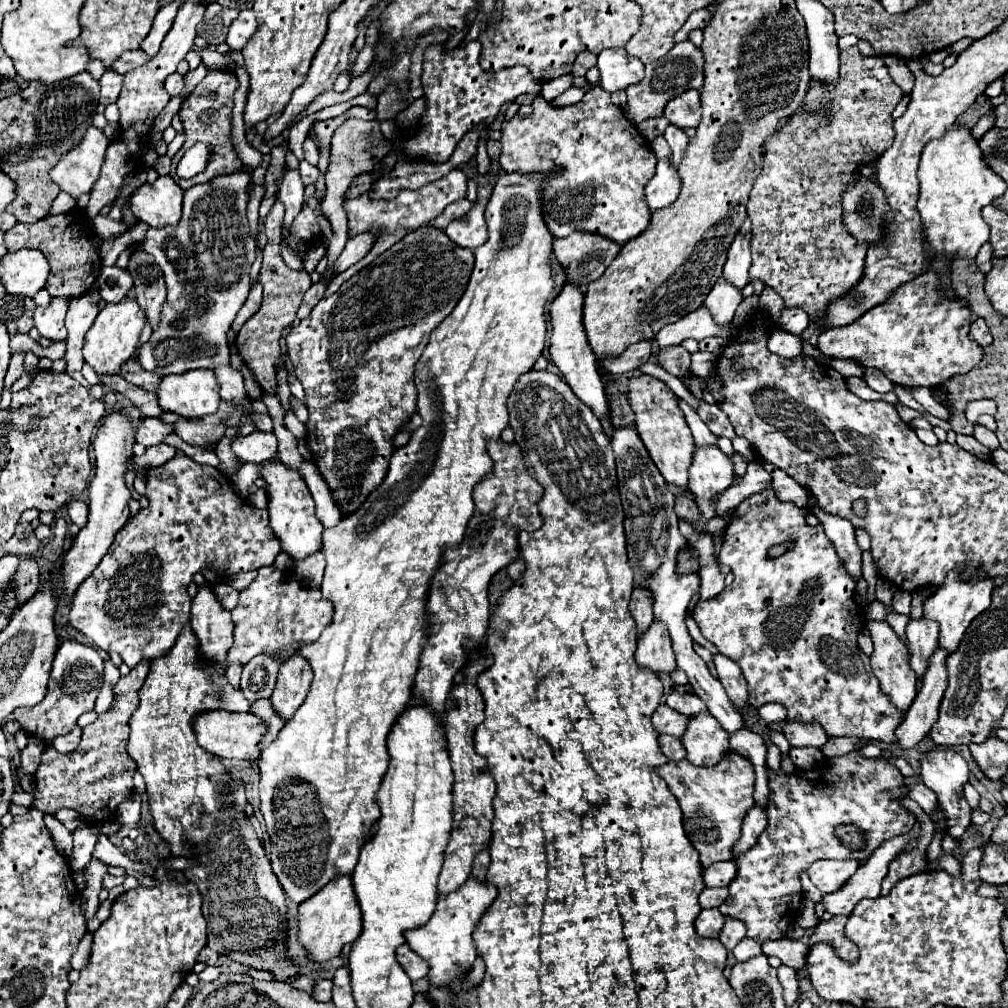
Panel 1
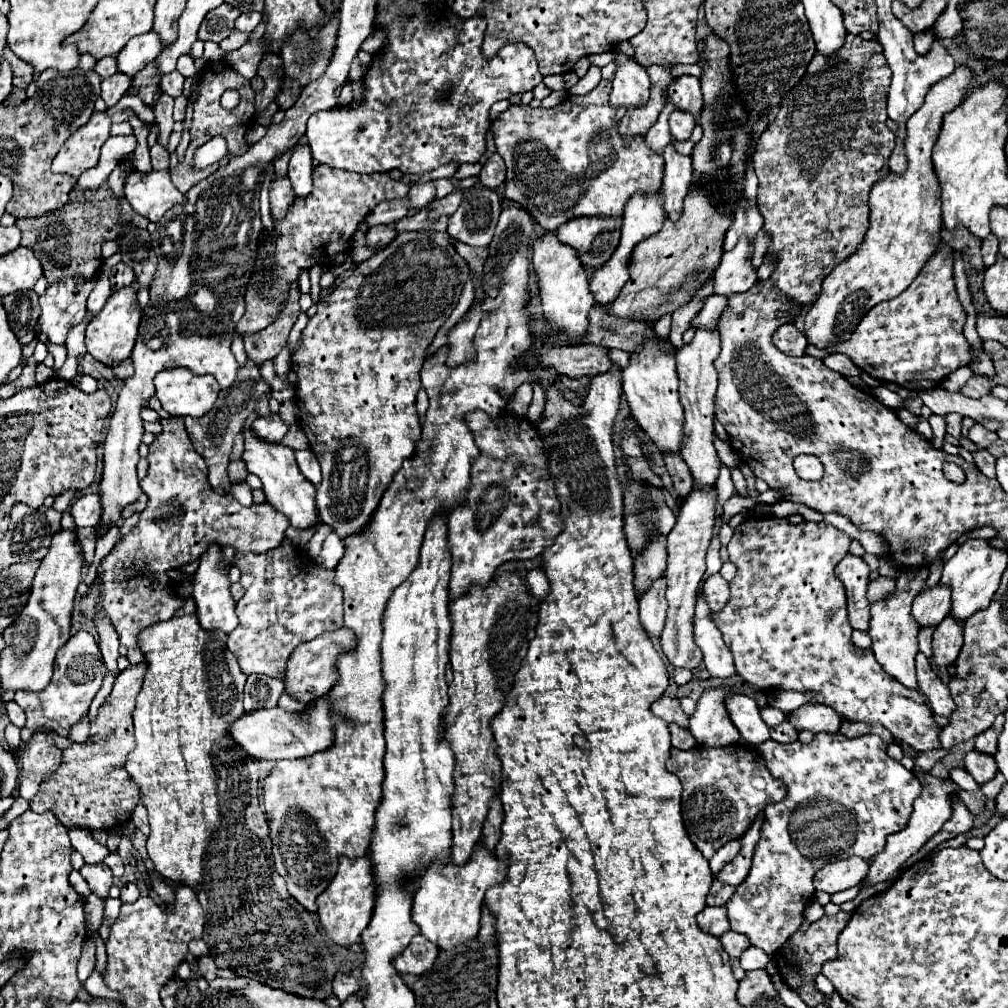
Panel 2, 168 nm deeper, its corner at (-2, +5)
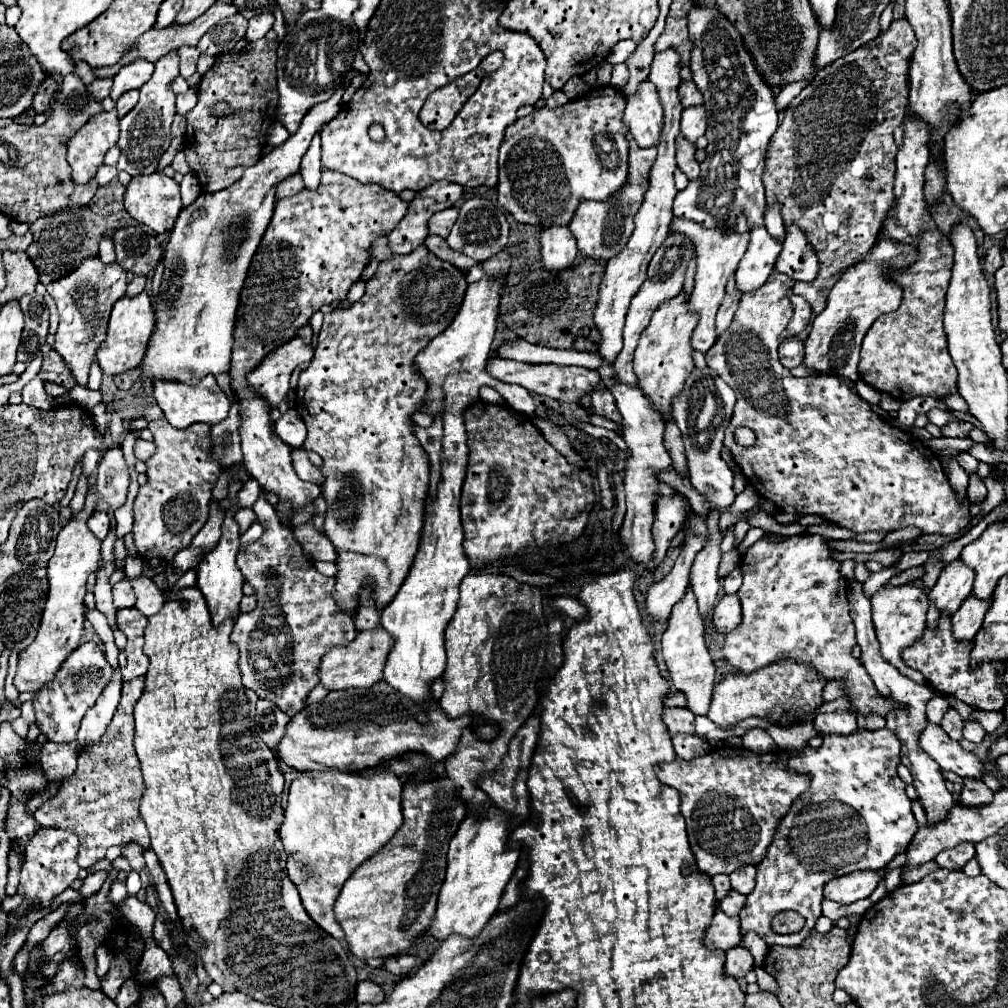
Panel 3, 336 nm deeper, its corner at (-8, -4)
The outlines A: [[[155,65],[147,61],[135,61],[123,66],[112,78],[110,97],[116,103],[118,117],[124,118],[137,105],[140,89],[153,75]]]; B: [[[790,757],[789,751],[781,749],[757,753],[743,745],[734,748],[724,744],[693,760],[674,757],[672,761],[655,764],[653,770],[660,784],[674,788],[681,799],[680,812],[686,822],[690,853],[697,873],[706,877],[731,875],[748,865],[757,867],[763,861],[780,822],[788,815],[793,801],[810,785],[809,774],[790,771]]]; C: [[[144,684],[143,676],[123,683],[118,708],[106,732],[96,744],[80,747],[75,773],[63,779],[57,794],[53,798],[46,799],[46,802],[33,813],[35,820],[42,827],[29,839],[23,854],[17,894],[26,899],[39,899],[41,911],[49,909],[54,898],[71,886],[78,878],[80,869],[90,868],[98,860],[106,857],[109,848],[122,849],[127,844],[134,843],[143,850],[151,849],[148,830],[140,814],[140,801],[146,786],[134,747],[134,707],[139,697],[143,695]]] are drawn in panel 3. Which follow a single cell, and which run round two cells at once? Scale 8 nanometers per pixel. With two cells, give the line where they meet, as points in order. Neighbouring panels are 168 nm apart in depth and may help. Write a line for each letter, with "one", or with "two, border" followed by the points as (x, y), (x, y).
A: two, border (139, 89), (134, 88), (125, 92), (116, 103)
B: one
C: two, border (42, 827), (68, 829), (77, 836), (77, 865), (80, 868)

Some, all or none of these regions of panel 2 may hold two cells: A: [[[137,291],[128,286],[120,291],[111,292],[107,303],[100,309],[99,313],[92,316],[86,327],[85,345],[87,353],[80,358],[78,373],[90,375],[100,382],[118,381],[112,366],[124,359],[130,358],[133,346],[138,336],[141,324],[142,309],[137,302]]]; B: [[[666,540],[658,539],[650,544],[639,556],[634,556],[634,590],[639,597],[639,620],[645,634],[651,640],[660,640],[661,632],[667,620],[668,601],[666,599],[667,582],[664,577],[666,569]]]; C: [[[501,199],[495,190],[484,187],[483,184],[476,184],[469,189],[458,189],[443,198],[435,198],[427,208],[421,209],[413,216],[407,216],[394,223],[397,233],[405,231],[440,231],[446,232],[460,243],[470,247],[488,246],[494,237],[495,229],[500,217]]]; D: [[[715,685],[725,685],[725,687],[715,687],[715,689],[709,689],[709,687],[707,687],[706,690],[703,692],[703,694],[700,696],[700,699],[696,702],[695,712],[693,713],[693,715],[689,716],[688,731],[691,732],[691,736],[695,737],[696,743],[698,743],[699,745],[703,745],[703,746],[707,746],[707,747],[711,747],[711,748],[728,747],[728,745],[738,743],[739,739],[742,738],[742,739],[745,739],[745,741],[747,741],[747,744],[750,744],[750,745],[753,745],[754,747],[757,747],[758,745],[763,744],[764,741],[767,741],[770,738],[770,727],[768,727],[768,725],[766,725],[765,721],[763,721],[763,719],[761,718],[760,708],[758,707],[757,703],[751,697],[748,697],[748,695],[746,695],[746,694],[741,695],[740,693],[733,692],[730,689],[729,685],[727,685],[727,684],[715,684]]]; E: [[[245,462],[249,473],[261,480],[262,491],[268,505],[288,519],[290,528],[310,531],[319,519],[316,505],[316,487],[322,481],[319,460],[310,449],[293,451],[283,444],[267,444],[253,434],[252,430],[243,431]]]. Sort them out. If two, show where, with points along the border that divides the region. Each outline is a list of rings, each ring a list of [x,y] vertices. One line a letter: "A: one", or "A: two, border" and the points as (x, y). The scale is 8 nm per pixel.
A: two, border (88, 352), (97, 360), (111, 366)
B: two, border (663, 576), (651, 586), (639, 597)
C: two, border (462, 190), (460, 203), (447, 220), (446, 231)
D: two, border (732, 693), (728, 693), (725, 696), (723, 700), (724, 708), (738, 730), (740, 737)
E: two, border (295, 452), (294, 455), (299, 471), (315, 487)

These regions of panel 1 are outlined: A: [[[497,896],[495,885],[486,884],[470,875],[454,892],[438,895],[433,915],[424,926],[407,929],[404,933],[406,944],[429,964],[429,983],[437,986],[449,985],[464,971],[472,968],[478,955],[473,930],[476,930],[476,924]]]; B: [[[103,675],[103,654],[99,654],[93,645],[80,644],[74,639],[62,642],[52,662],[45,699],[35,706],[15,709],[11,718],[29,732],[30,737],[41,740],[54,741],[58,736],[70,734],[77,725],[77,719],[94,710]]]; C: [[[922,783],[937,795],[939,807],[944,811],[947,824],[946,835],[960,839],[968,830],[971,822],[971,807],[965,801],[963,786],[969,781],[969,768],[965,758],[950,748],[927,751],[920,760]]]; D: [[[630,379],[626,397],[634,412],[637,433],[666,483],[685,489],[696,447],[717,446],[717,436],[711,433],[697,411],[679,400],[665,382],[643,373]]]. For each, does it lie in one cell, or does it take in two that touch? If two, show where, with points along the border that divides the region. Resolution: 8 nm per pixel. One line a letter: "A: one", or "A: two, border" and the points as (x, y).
A: one
B: one
C: one
D: two, border (679, 400), (680, 410), (691, 432), (693, 443), (696, 446)

